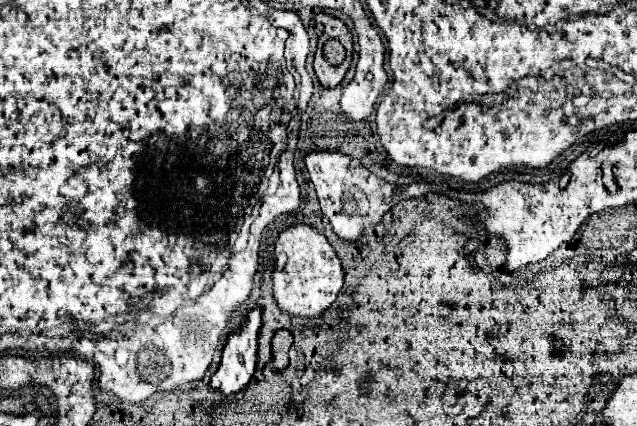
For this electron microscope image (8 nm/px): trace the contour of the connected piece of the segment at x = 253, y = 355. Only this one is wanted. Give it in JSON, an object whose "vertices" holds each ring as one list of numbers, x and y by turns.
{"vertices":[[261,308,247,314,241,330,233,332,223,348,221,364,211,376,211,388,223,396,237,394,249,384,257,362,257,332,261,328]]}

